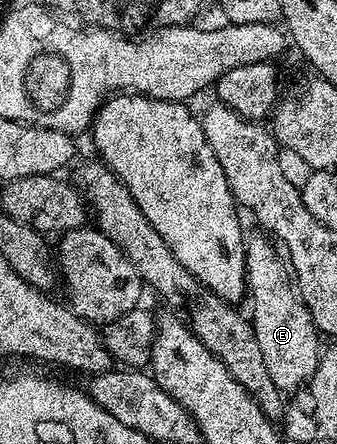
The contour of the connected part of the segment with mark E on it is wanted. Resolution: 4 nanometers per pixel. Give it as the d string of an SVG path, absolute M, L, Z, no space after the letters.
M258 233L252 234L251 237L249 234L244 241L246 287L248 301L254 304L252 324L256 343L260 343L264 367L268 367L268 379L272 379L279 391L297 391L316 371L320 356L320 334L308 307L302 302L292 270L279 246L269 236Z

